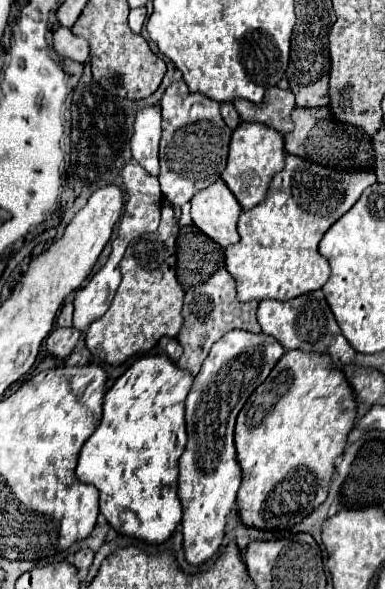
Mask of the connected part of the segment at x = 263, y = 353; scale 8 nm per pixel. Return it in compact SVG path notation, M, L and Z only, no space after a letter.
M232 330L224 334L206 356L186 398L188 444L180 458L178 498L182 502L182 544L186 562L200 566L210 560L222 546L224 526L230 518L240 488L242 472L236 464L234 422L248 396L264 382L276 366L284 348L266 334Z

